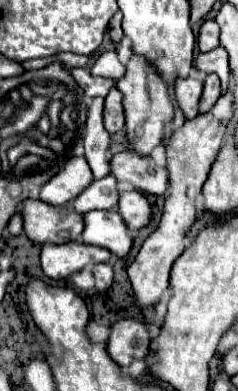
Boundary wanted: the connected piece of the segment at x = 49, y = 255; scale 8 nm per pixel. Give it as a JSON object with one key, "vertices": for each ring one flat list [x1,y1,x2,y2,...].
{"vertices":[[71,241,65,245,43,245,41,249,41,267,51,279,67,279,69,275,95,265,107,263,111,259,111,251,95,245,85,245,79,241]]}

